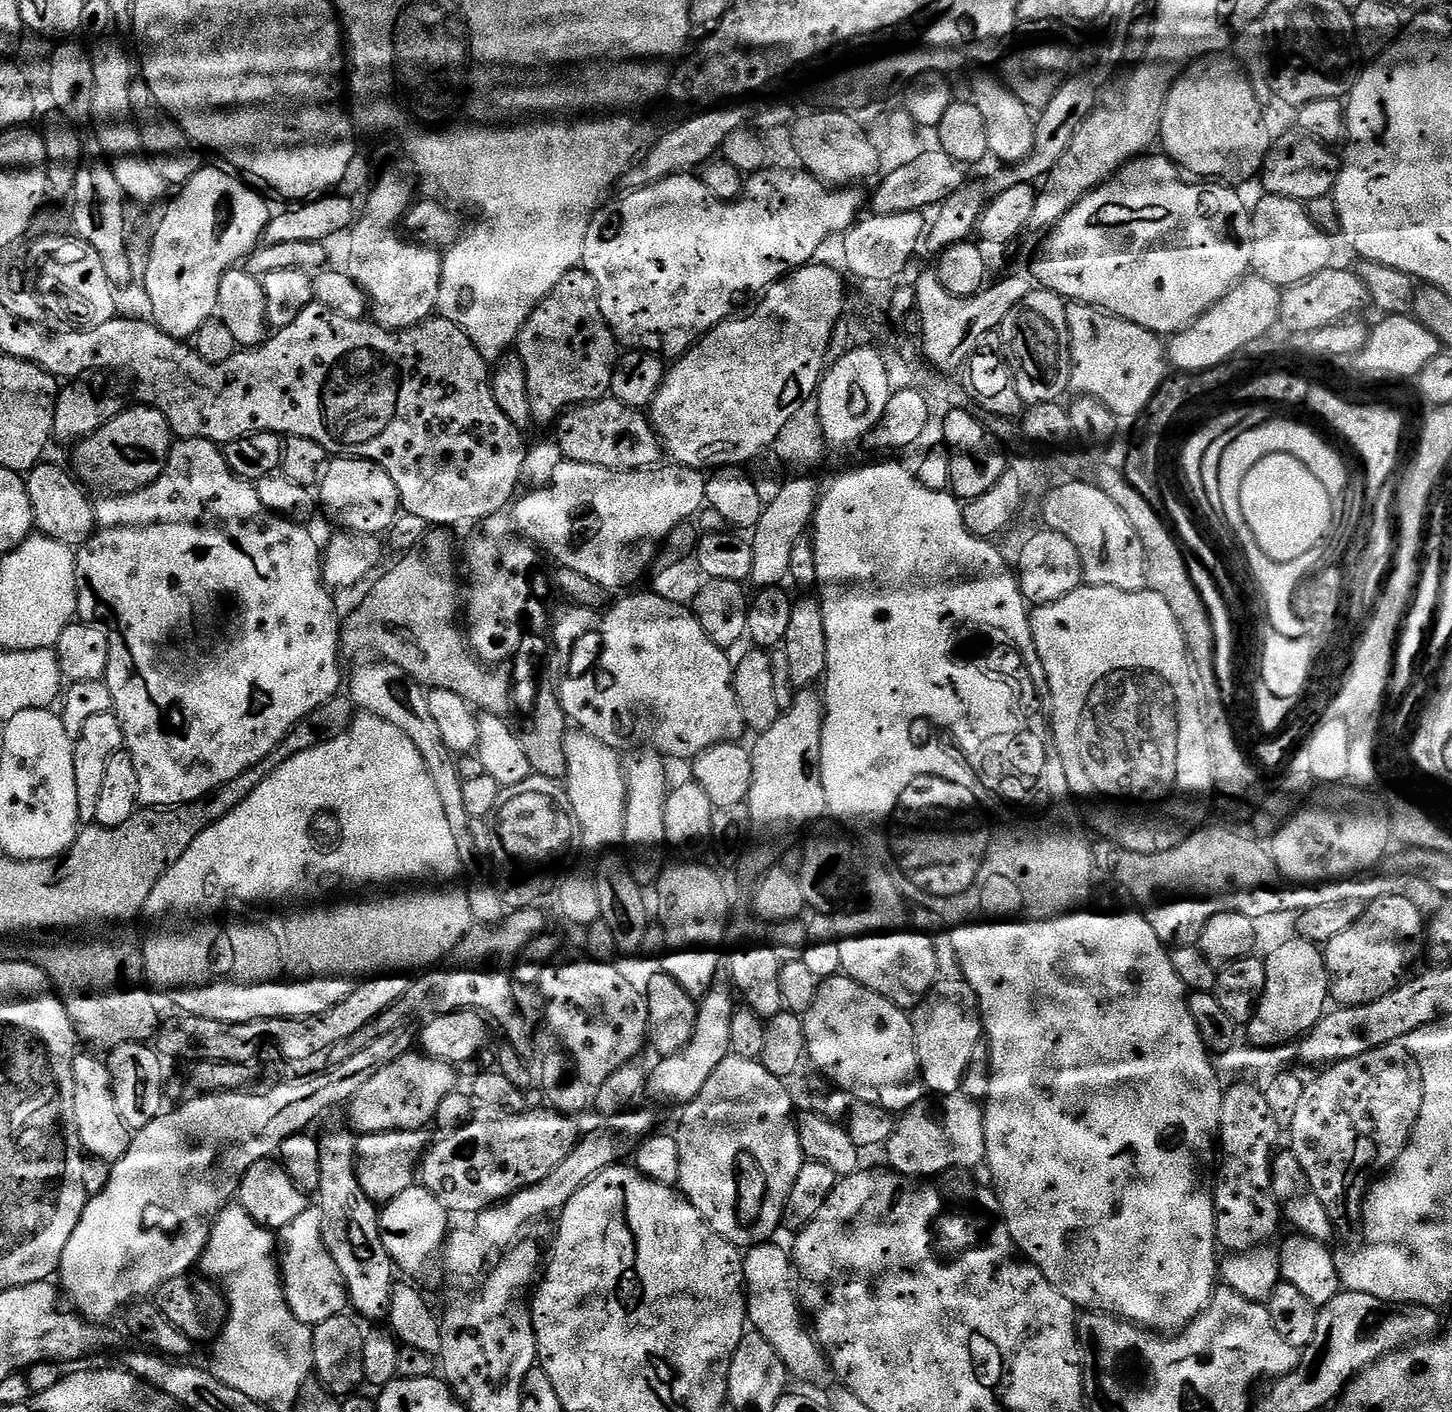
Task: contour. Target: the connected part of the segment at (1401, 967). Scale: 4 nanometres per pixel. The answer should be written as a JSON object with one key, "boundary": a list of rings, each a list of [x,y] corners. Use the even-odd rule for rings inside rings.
{"boundary":[[[1397,894],[1376,901],[1365,911],[1368,912],[1365,916],[1361,915],[1356,923],[1351,924],[1342,934],[1338,934],[1338,938],[1323,945],[1322,951],[1328,971],[1328,991],[1331,999],[1339,1007],[1361,1008],[1363,1004],[1386,998],[1386,994],[1399,988],[1405,977],[1409,975],[1408,967],[1419,958],[1420,952],[1422,956],[1422,949],[1426,944],[1426,916],[1424,920],[1419,906],[1406,897],[1407,895]]]}

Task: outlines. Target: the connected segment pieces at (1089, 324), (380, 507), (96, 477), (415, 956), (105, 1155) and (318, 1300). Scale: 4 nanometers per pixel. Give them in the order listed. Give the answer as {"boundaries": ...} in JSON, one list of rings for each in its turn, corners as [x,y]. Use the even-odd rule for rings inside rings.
{"boundaries":[[[[1069,303],[1066,322],[1072,335],[1071,391],[1092,396],[1121,421],[1135,421],[1169,375],[1170,361],[1165,341],[1155,332],[1110,316],[1088,304]]],[[[356,456],[332,458],[325,464],[318,485],[318,504],[322,512],[337,524],[337,529],[356,532],[359,536],[387,533],[402,512],[394,478],[390,478],[382,466]]],[[[135,407],[129,412],[128,409],[121,411],[120,415],[106,422],[93,436],[85,436],[75,445],[77,448],[72,456],[71,467],[89,489],[101,484],[109,488],[107,491],[112,494],[137,492],[147,484],[153,484],[162,474],[174,443],[173,430],[157,408]]],[[[360,714],[342,734],[282,762],[282,766],[274,769],[237,808],[198,834],[186,854],[164,871],[164,876],[144,903],[143,915],[146,920],[148,916],[148,924],[152,927],[142,940],[144,975],[153,989],[184,988],[174,993],[172,1000],[181,1008],[181,1013],[190,1016],[227,1024],[317,1016],[339,1006],[361,982],[377,974],[400,974],[408,970],[404,968],[424,970],[439,965],[449,952],[454,951],[474,924],[467,891],[452,885],[461,872],[454,833],[442,810],[438,790],[434,790],[434,782],[426,770],[426,762],[422,762],[422,754],[418,754],[418,746],[414,746],[398,726],[377,716]]],[[[78,1054],[74,1058],[74,1126],[78,1130],[80,1147],[89,1157],[107,1162],[121,1160],[130,1146],[133,1133],[122,1126],[118,1118],[118,1106],[114,1106],[114,1094],[110,1082],[110,1070],[99,1055]]],[[[310,1206],[290,1226],[278,1232],[278,1263],[280,1279],[284,1282],[284,1297],[298,1322],[315,1326],[326,1322],[326,1318],[345,1315],[349,1307],[348,1291],[344,1285],[326,1242],[322,1242],[322,1214],[320,1209]]]]}

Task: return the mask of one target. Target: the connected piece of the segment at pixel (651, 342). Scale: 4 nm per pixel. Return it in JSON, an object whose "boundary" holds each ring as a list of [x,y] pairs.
{"boundary":[[[765,170],[755,173],[747,181],[746,195],[735,201],[716,200],[705,186],[703,179],[695,175],[678,176],[666,178],[648,187],[629,191],[621,200],[616,200],[609,206],[608,212],[601,210],[592,217],[592,225],[586,234],[586,246],[584,247],[584,258],[582,261],[583,271],[588,272],[596,283],[596,293],[600,299],[600,309],[604,315],[604,321],[608,328],[616,335],[617,345],[628,350],[639,350],[641,352],[655,352],[664,358],[679,358],[680,348],[688,348],[696,336],[704,336],[704,328],[708,324],[716,324],[724,312],[728,312],[728,303],[736,292],[744,292],[744,288],[765,288],[776,283],[777,280],[788,275],[789,272],[803,268],[804,265],[813,263],[820,252],[820,247],[827,242],[831,236],[839,237],[848,231],[853,224],[857,223],[861,215],[860,207],[865,206],[866,196],[860,190],[833,190],[828,185],[816,180],[803,170],[796,172],[771,172]]]}

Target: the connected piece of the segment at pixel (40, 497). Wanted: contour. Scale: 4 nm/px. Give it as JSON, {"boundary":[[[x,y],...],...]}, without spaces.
{"boundary":[[[48,463],[37,464],[26,476],[35,531],[63,544],[82,545],[96,531],[96,510],[93,501],[88,501],[89,493],[77,483],[71,471],[63,472],[58,465]]]}

